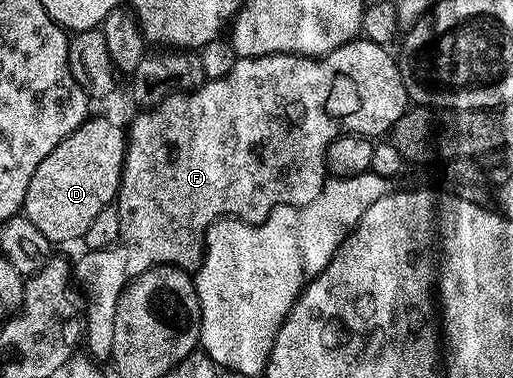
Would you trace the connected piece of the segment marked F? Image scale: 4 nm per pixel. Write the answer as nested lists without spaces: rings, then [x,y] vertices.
[[[361,36],[352,42],[345,42],[340,48],[316,58],[307,58],[305,54],[265,54],[255,58],[239,58],[237,64],[223,78],[211,78],[196,90],[185,94],[179,92],[162,99],[157,106],[142,115],[128,126],[126,159],[122,169],[122,183],[118,189],[116,205],[120,216],[118,240],[107,250],[86,250],[83,258],[73,263],[72,278],[82,289],[82,298],[86,301],[86,346],[89,357],[94,360],[110,358],[112,352],[112,332],[116,332],[116,308],[129,282],[133,282],[153,266],[176,266],[187,272],[193,271],[202,263],[202,251],[206,240],[206,230],[220,218],[239,218],[242,222],[260,223],[278,206],[307,206],[320,196],[322,186],[327,180],[326,153],[328,144],[342,134],[362,134],[371,140],[386,136],[393,131],[394,125],[404,116],[408,109],[408,95],[404,80],[398,71],[395,55],[389,54],[386,46],[369,42]]]

